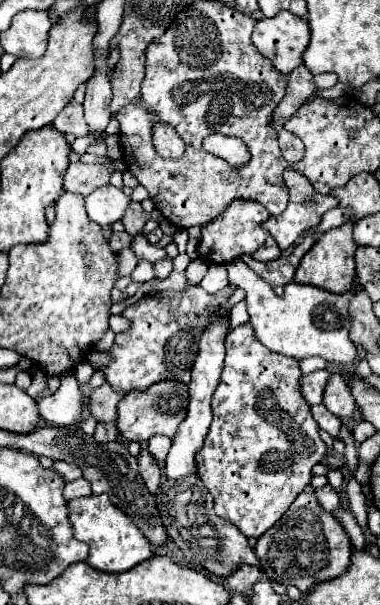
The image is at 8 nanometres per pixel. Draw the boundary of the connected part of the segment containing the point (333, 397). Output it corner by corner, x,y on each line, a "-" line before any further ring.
340,374
330,376
330,380
326,384
326,390
324,390
324,400
322,402
338,418
350,418
356,410
356,402
350,394
350,388
346,386
346,382

